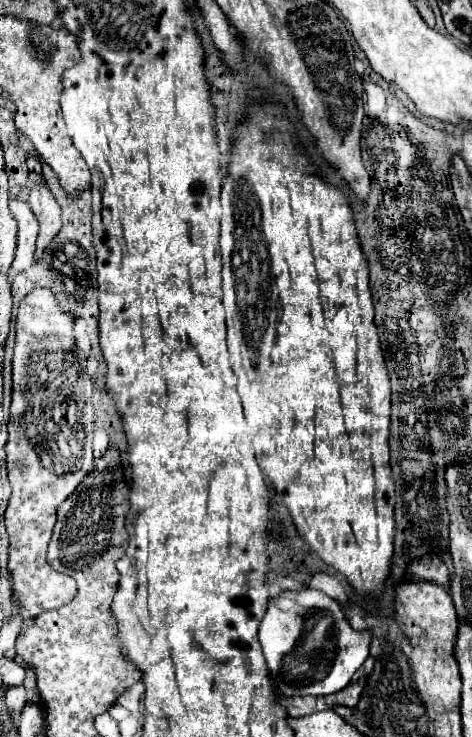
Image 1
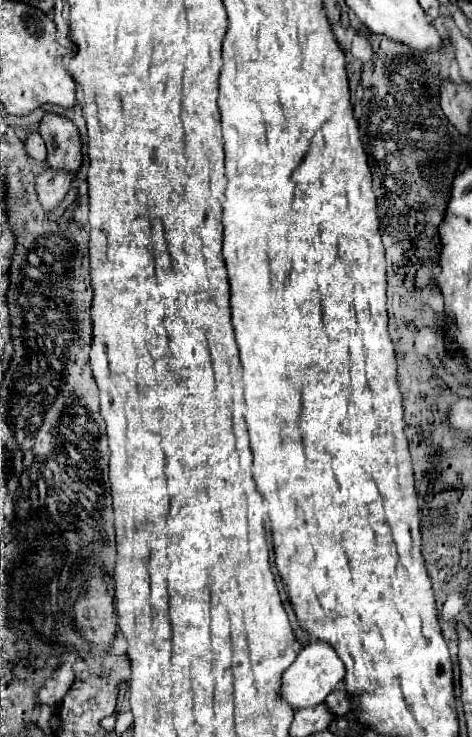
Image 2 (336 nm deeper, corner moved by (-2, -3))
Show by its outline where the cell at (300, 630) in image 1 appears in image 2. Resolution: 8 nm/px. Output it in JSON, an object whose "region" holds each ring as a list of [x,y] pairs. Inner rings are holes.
{"region":[[[312,639],[308,645],[304,645],[304,649],[300,649],[296,661],[282,675],[284,699],[296,709],[318,705],[326,699],[328,693],[336,691],[342,685],[344,675],[346,675],[346,665],[334,653],[334,647],[330,647],[330,643],[326,643],[326,641]]]}

